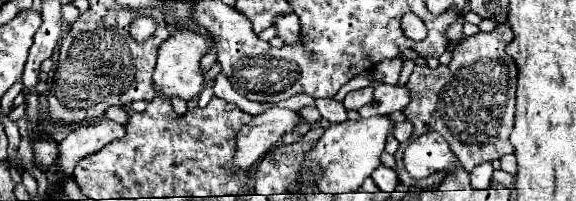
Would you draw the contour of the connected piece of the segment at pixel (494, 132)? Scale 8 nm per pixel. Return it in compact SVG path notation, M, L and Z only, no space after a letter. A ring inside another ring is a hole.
M502 23L490 33L476 33L460 41L448 65L440 65L438 69L416 65L406 83L412 101L404 107L406 121L414 125L410 139L428 131L440 133L466 173L480 163L492 163L514 153L508 135L514 127L518 69L504 51L510 41L512 29L508 23Z

